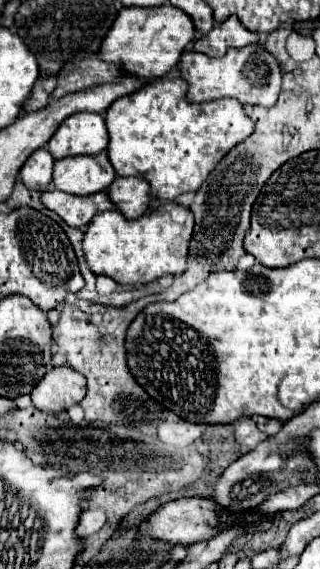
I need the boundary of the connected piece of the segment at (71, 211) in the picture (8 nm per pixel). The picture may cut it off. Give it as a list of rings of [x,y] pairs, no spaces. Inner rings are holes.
[[[60,190],[44,192],[42,194],[42,204],[50,210],[54,210],[68,226],[82,228],[86,226],[94,214],[114,210],[114,202],[108,198],[108,192],[96,192],[90,196],[74,196],[74,194],[64,194]]]

